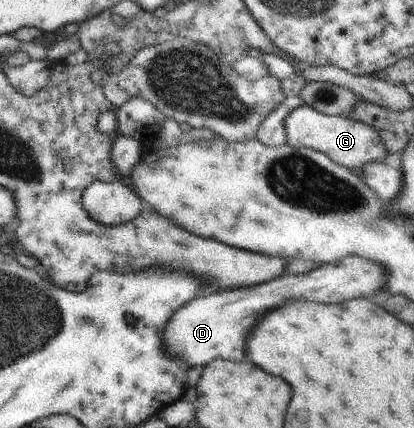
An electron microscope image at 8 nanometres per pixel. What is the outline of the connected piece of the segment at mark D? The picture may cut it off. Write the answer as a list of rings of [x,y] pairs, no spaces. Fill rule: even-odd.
[[[344,257],[336,263],[322,265],[310,275],[294,277],[284,275],[270,283],[238,289],[238,291],[222,291],[216,295],[208,295],[206,299],[194,299],[192,303],[180,307],[166,325],[166,333],[162,335],[164,353],[172,359],[182,359],[191,369],[198,365],[208,366],[208,363],[222,357],[230,361],[244,361],[244,331],[250,331],[256,321],[264,319],[262,315],[284,301],[290,299],[310,299],[320,303],[340,303],[356,297],[366,297],[377,301],[383,296],[384,287],[388,281],[388,271],[384,265],[362,259],[362,257]],[[168,343],[168,347],[166,347]]]

